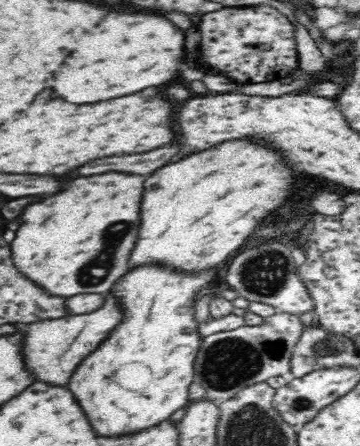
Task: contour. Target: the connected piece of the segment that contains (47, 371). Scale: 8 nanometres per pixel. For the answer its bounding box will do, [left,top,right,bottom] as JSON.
[20,295,122,385]

